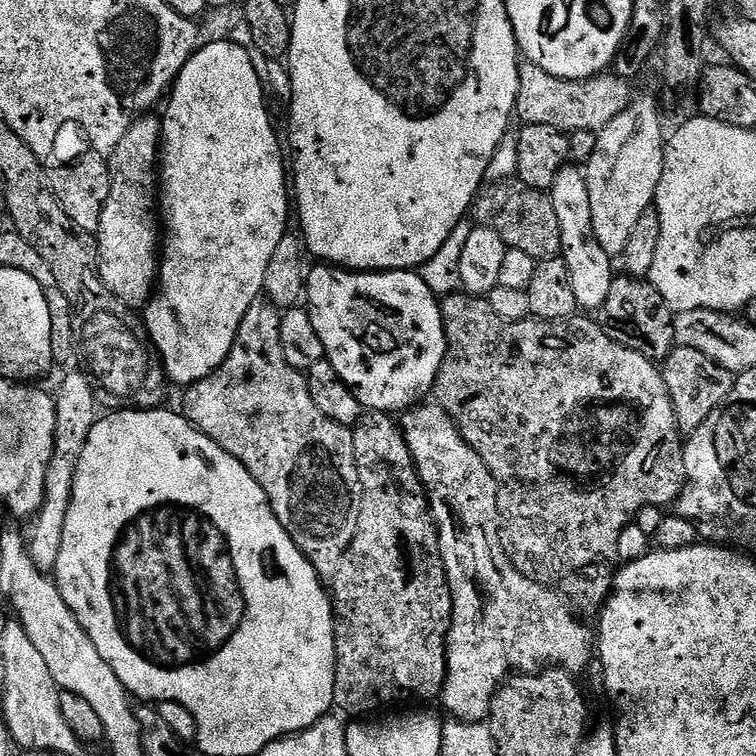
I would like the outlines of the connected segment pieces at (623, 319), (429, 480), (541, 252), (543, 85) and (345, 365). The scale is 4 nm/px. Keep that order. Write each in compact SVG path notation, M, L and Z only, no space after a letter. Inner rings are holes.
M627 274L617 275L613 279L605 304L598 312L599 323L606 335L614 338L622 346L643 352L649 358L664 356L668 352L668 347L673 347L673 319L672 309L665 304L662 294L658 294L651 282Z
M424 402L405 411L402 431L436 521L440 557L452 595L452 618L446 628L446 671L442 676L442 697L448 716L457 721L479 721L487 717L493 694L506 677L517 670L531 674L546 668L562 668L565 672L580 674L594 660L593 633L591 636L587 626L576 620L580 619L577 613L557 593L545 584L534 583L508 563L498 535L496 486L480 455L463 440L456 423L435 402Z
M517 176L485 185L477 193L470 210L481 228L492 228L509 249L521 250L534 261L557 257L561 253L560 225L547 193L532 189Z
M527 62L519 70L519 90L515 115L523 125L548 125L565 134L593 130L598 132L625 111L632 101L632 86L615 74L597 74L587 80L566 80L546 74L540 67ZM620 88L624 92L620 92Z
M316 266L312 273L306 276L306 309L313 322L313 328L324 347L324 355L333 364L337 376L352 392L364 410L373 412L387 412L400 414L413 406L419 405L431 393L436 385L436 375L442 366L442 358L446 354L446 334L444 333L444 319L440 313L438 296L426 286L426 282L416 270L393 270L390 272L362 272L359 270L345 270L339 266Z

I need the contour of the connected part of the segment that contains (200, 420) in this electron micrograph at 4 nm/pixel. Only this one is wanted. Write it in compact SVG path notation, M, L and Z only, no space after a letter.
M261 298L246 310L246 318L238 326L238 334L232 343L228 357L206 378L202 378L196 384L187 385L184 396L184 408L182 414L202 434L209 436L214 442L218 442L225 452L236 450L236 434L242 438L256 440L268 424L276 424L282 412L302 412L306 408L313 408L315 405L309 392L307 377L303 371L295 368L286 360L283 353L282 340L279 337L279 326L281 309Z

